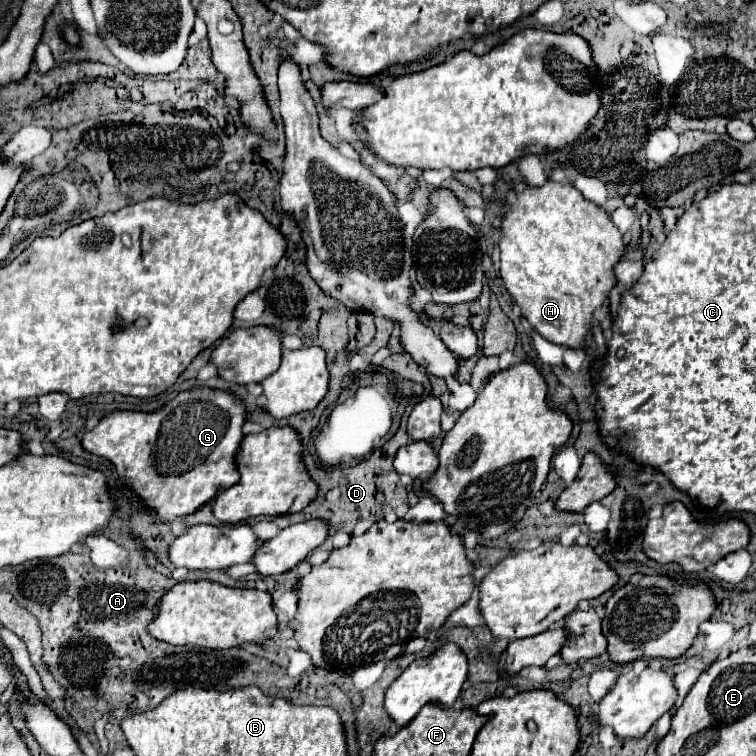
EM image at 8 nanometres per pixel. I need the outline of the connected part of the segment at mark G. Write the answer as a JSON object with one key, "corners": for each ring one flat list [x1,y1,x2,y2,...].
{"corners":[[210,387,178,393,170,403,152,413,114,411,92,431,84,433,82,447,108,459,122,481,142,501,140,509,154,513,158,523,170,523,210,503,218,493,240,481,234,455,242,441,244,403]]}

